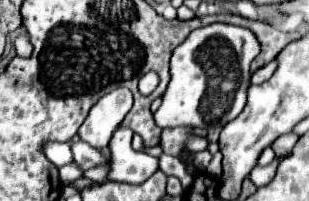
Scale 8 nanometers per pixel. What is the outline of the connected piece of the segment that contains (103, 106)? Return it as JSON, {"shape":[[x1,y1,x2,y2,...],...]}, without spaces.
{"shape":[[116,86,92,106,86,122,78,130,80,140,88,142,92,148,106,148,130,108,132,92,124,86]]}

